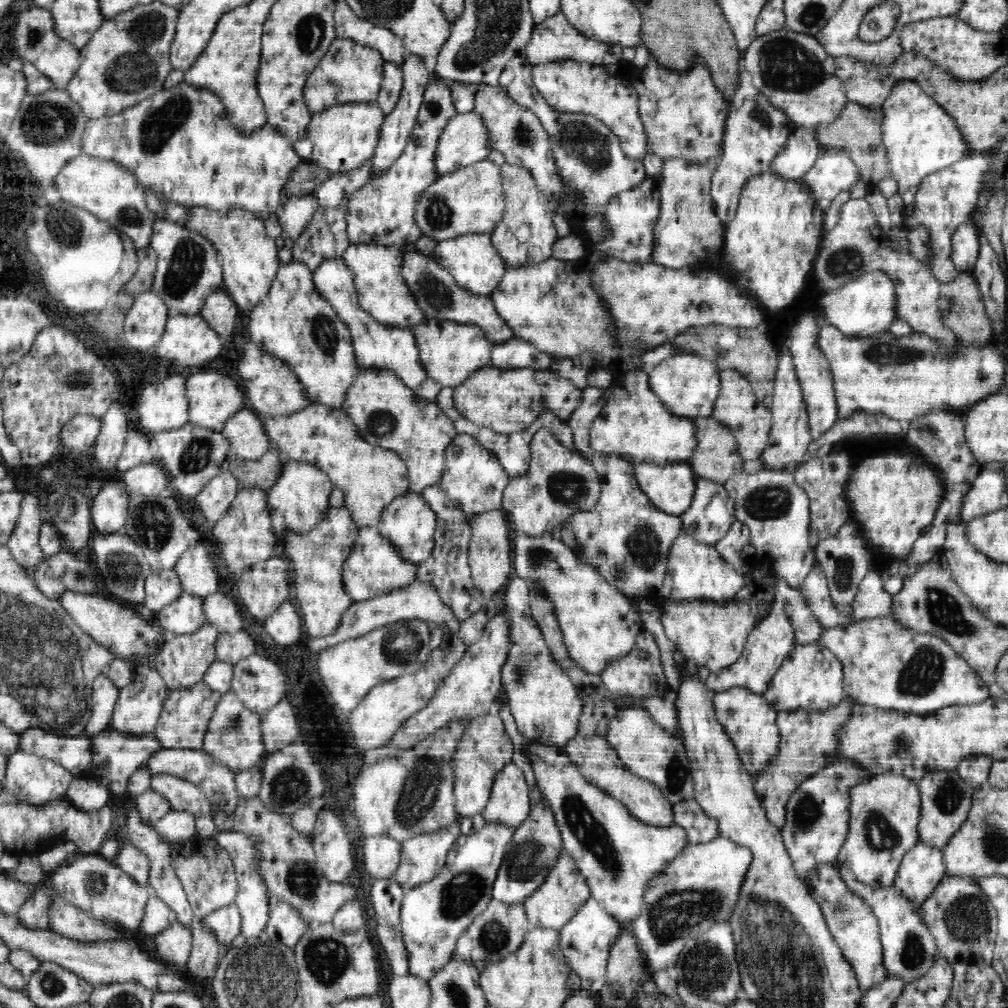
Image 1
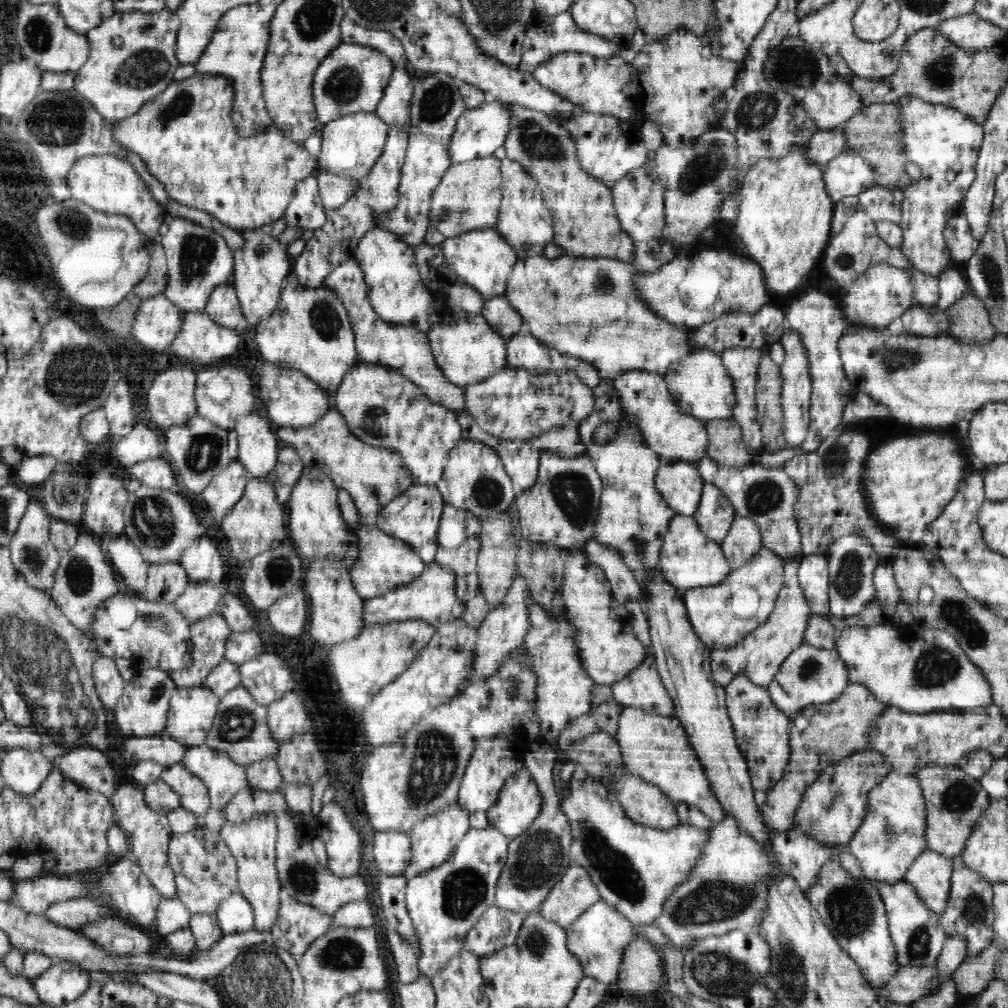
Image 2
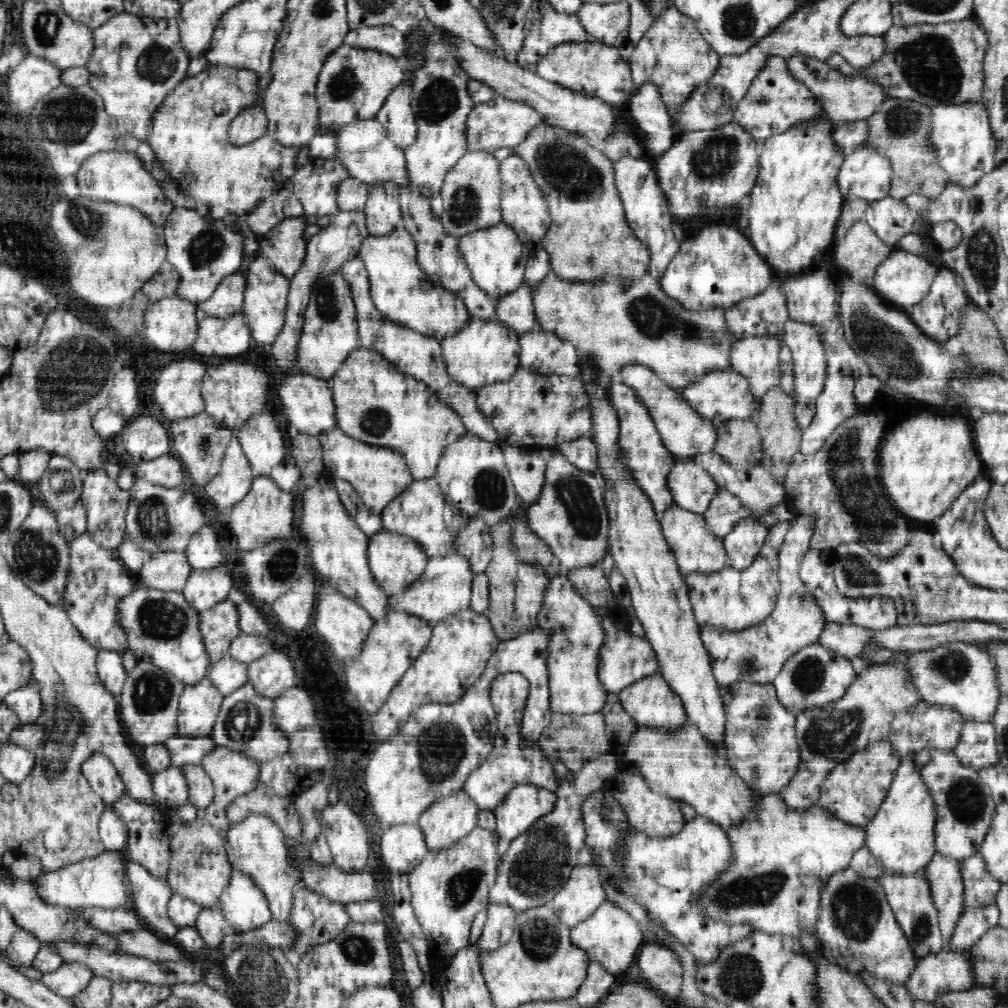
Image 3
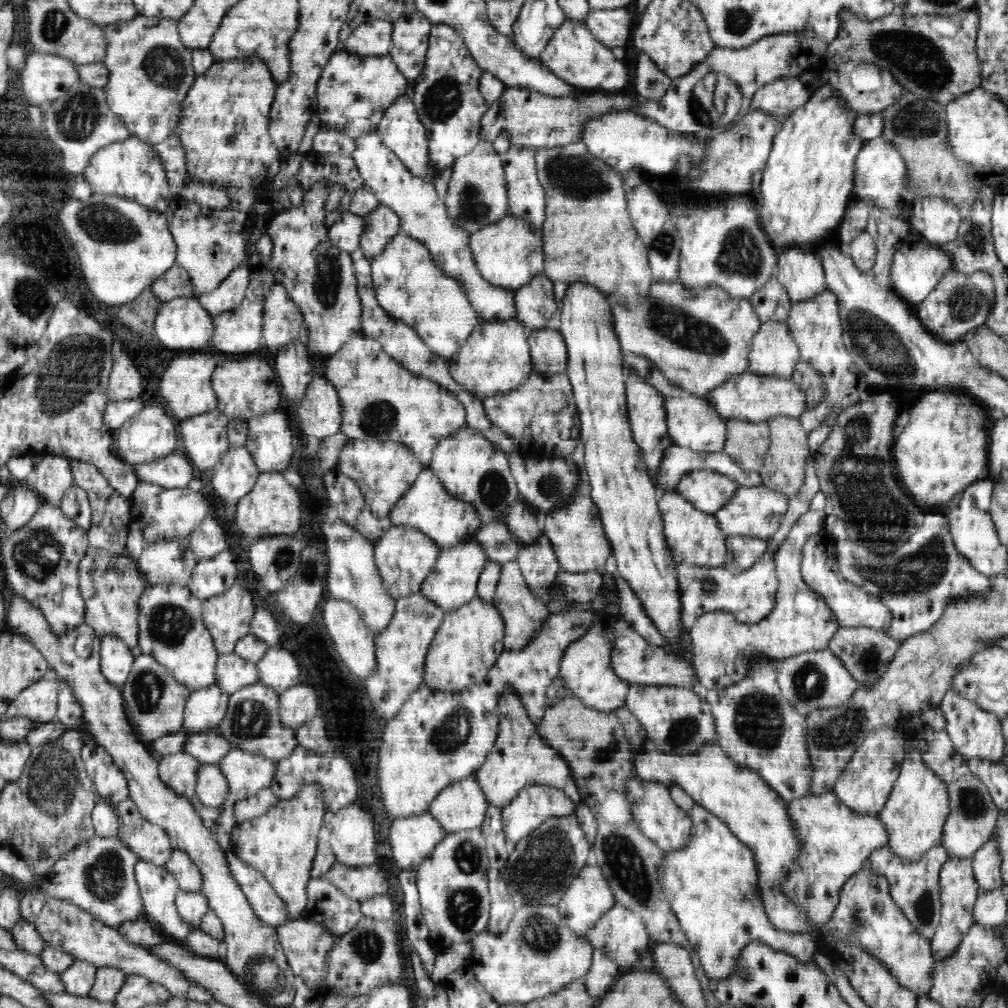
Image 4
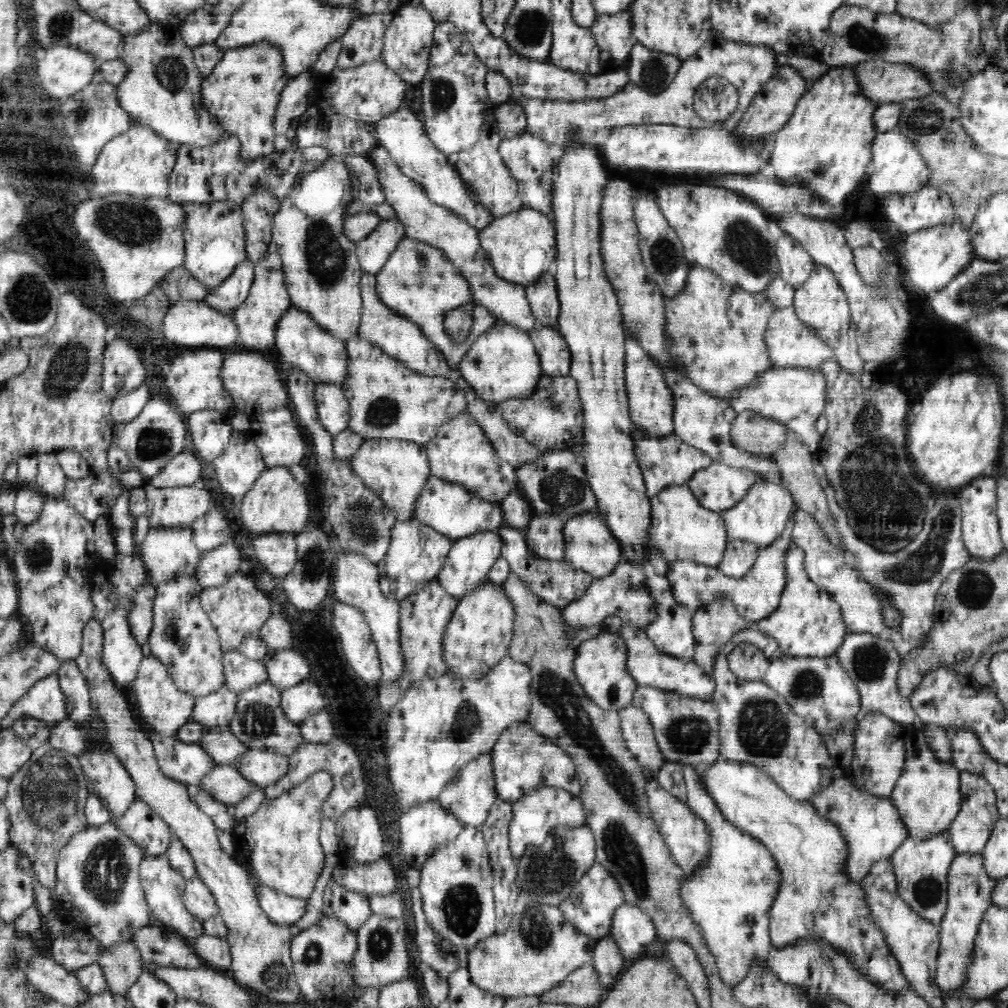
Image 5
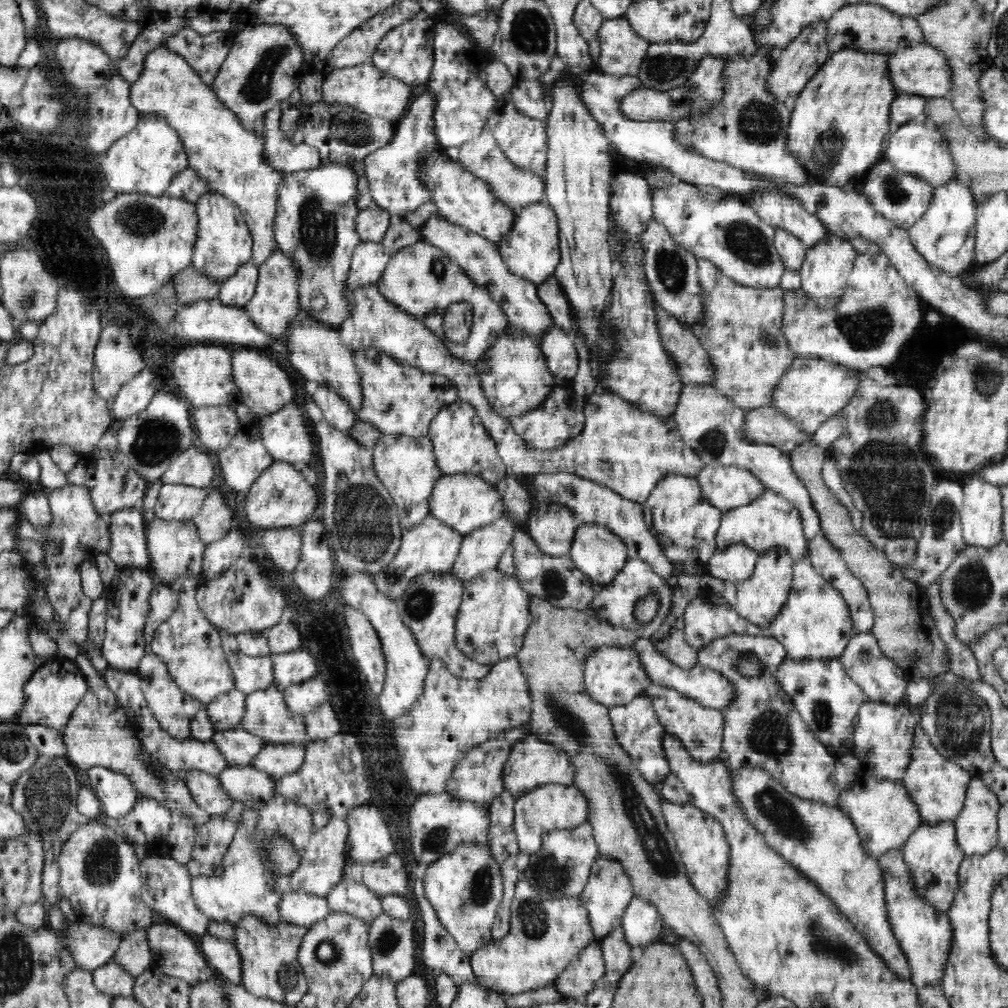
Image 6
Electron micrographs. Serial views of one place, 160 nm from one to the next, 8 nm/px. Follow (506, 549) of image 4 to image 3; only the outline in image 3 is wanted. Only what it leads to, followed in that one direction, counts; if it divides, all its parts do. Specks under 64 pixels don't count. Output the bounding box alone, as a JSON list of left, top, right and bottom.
[452,518,491,575]

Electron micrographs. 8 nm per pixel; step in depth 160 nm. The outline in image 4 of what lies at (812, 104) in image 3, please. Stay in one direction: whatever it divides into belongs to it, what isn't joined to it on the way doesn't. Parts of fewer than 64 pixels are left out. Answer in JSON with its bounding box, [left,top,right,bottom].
[752,77,813,118]

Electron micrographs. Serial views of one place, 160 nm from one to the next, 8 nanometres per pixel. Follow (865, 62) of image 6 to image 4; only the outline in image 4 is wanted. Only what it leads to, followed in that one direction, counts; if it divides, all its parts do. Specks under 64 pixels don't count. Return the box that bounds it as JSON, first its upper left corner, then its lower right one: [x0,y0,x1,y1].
[758,85,865,249]

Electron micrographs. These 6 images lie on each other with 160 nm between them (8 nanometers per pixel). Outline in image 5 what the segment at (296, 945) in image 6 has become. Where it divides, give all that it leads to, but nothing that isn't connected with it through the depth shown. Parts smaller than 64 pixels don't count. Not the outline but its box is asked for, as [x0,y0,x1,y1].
[75,618,341,1005]

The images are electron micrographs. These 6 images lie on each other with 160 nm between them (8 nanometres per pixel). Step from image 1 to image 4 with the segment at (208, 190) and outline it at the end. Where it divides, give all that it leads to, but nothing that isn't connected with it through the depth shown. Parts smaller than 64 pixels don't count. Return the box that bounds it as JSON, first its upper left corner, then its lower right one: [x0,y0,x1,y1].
[172,58,282,193]

